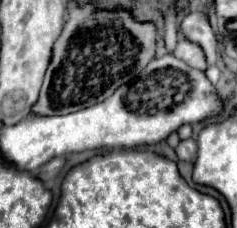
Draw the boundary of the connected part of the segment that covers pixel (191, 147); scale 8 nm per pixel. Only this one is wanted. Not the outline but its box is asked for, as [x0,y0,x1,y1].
[175,138,197,162]

